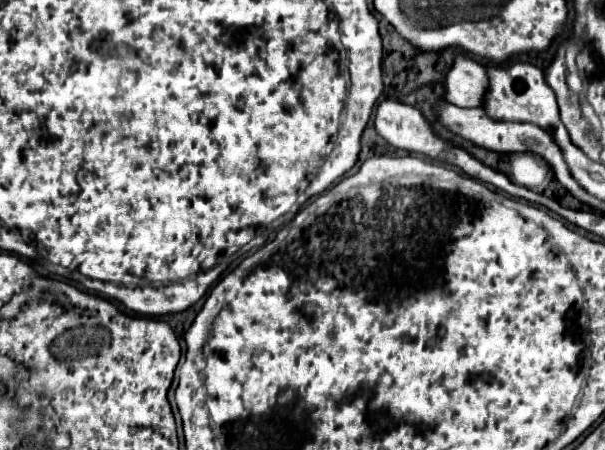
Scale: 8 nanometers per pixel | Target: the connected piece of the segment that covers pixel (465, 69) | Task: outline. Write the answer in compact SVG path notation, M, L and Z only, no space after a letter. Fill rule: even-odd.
M457 54L453 66L443 78L443 98L455 106L477 108L481 106L481 96L485 88L485 68L467 54Z

